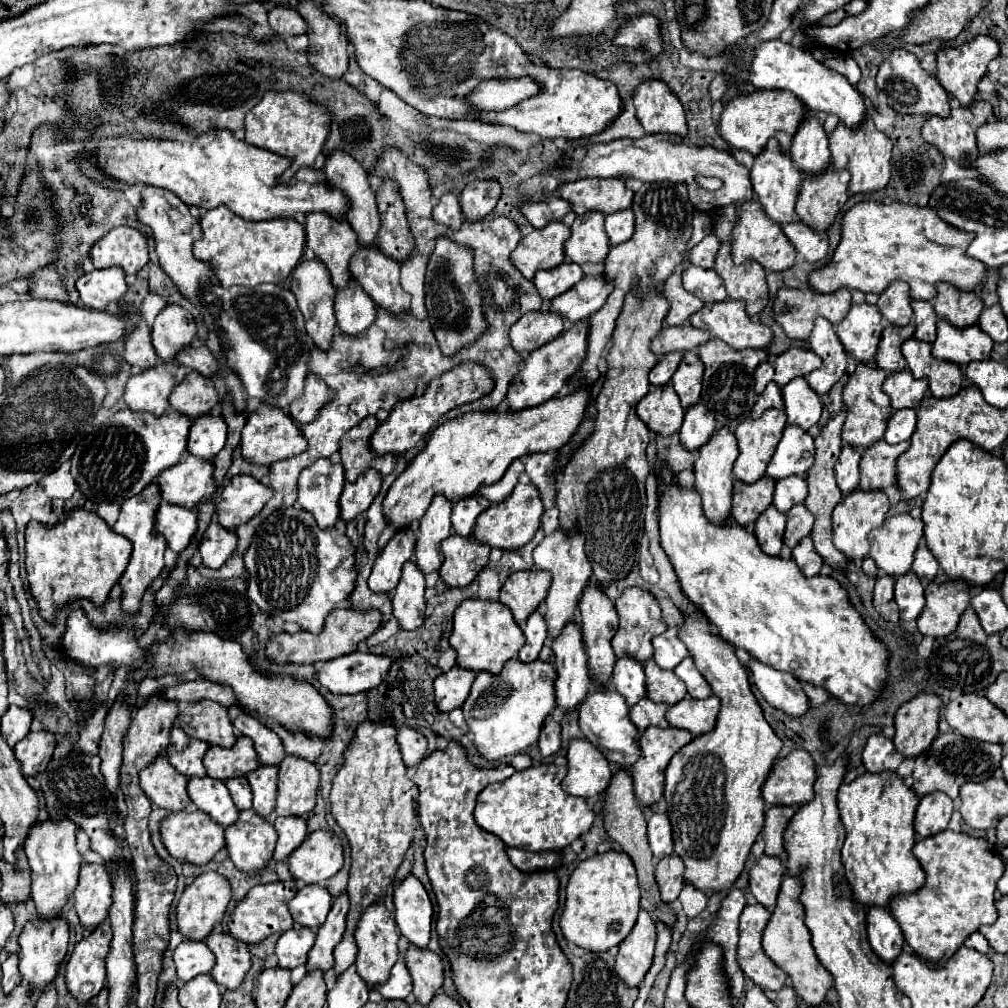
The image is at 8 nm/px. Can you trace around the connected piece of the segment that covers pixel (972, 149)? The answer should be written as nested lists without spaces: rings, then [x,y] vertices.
[[[977,100],[967,108],[951,110],[949,118],[929,116],[923,124],[923,140],[937,146],[945,158],[953,158],[959,164],[967,166],[971,160],[977,158],[977,142],[975,132],[987,118],[993,114],[989,102]]]

